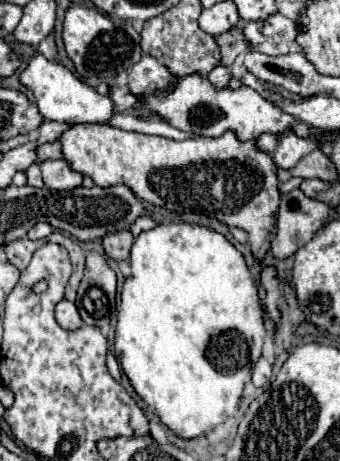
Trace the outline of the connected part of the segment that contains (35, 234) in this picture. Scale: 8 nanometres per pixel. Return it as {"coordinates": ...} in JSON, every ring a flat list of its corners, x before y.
{"coordinates":[[36,223,30,231,28,231,28,239,44,239,52,233,52,227,48,223]]}

